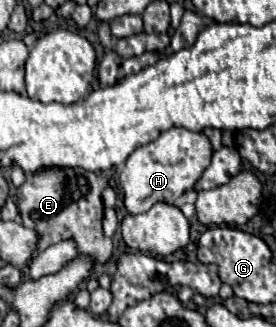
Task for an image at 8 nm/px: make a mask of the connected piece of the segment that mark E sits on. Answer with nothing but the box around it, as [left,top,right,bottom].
[16,167,112,263]

